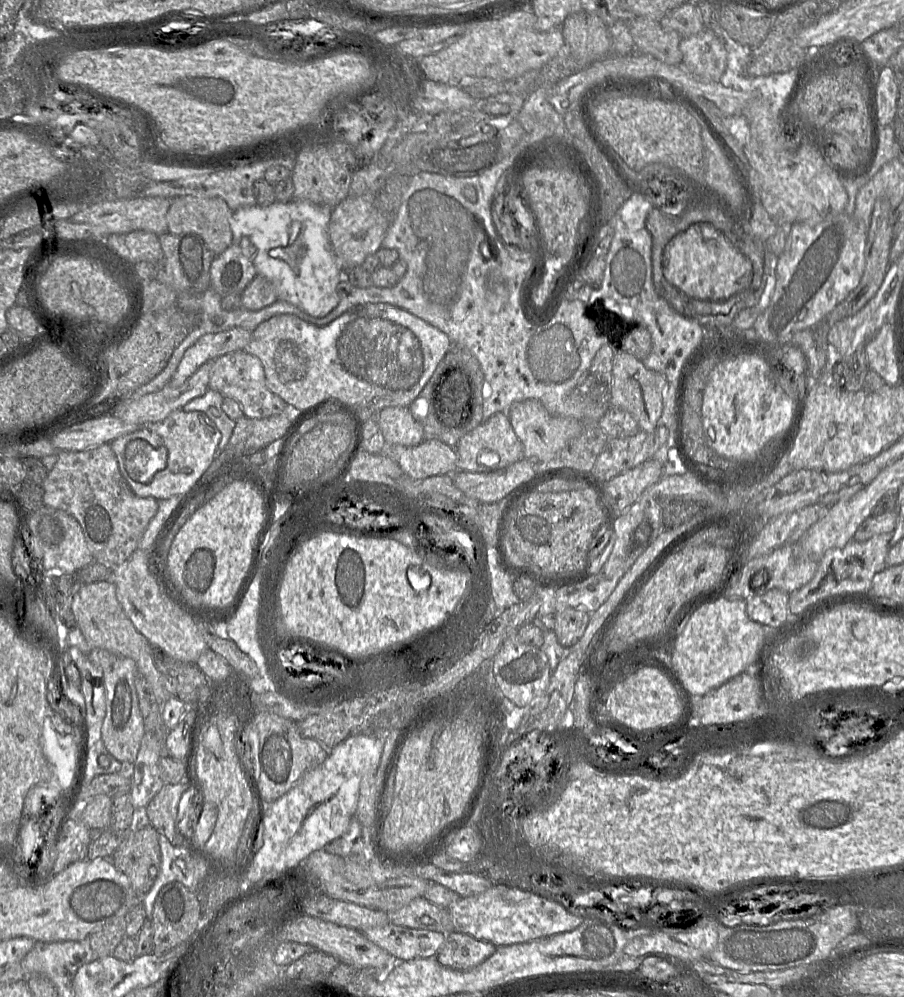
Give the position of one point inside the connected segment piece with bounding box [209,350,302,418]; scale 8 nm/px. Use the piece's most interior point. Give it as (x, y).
(239, 375)

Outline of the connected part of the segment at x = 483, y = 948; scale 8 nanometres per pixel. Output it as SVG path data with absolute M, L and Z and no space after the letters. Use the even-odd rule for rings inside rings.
M453 931L446 935L435 959L446 968L469 970L485 961L495 950L496 946L490 942Z

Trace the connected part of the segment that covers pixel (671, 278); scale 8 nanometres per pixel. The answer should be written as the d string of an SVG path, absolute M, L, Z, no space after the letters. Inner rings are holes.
M694 223L666 246L663 274L673 287L691 298L721 301L748 289L753 269L747 258L720 231L708 223Z

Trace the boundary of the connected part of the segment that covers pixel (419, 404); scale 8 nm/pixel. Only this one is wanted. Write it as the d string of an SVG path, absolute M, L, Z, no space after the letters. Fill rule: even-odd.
M454 346L438 364L419 396L410 404L413 417L423 425L424 439L438 439L450 447L482 423L484 374L476 357Z

